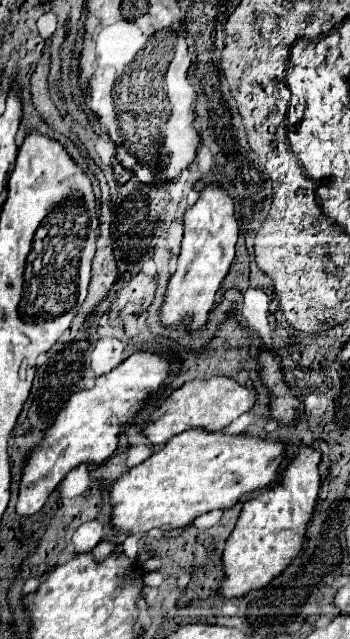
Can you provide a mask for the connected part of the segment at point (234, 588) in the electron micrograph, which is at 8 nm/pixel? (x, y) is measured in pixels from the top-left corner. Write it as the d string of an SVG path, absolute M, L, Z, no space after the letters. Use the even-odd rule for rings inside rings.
M299 446L299 452L289 462L275 488L249 498L239 514L237 526L227 538L223 550L223 564L227 580L221 586L225 598L243 596L249 590L259 590L279 576L289 562L301 552L305 528L313 516L319 492L317 464L321 454L309 446Z

